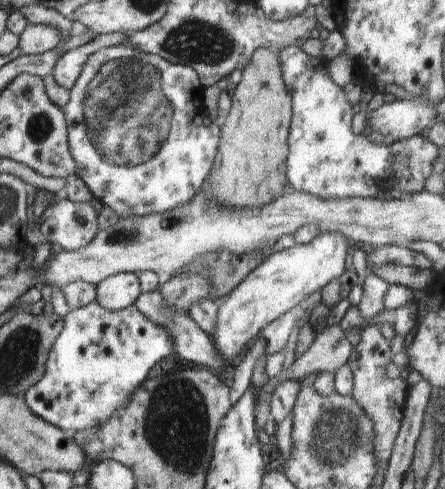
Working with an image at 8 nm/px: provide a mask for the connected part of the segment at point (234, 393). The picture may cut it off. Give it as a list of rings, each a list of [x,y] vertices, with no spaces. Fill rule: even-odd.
[[[258,339],[250,350],[246,350],[242,355],[242,362],[234,370],[232,376],[232,387],[229,388],[229,401],[236,404],[240,397],[250,388],[251,376],[254,365],[258,358],[265,354],[265,340]]]

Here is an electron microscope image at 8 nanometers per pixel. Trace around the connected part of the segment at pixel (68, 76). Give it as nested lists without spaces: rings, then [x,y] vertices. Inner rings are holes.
[[[123,32],[95,35],[86,44],[61,54],[53,64],[51,75],[56,84],[70,90],[78,80],[84,63],[95,50],[109,46],[128,46],[128,39],[128,34]]]

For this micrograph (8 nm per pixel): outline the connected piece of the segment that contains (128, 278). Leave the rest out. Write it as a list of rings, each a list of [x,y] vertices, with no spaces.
[[[136,273],[110,275],[97,284],[96,290],[98,304],[109,311],[119,311],[132,305],[142,293]]]

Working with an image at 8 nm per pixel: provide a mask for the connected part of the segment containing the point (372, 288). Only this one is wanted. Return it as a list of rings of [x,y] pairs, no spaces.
[[[367,272],[363,283],[363,293],[357,305],[363,319],[372,319],[384,311],[384,295],[390,285],[376,273]]]

